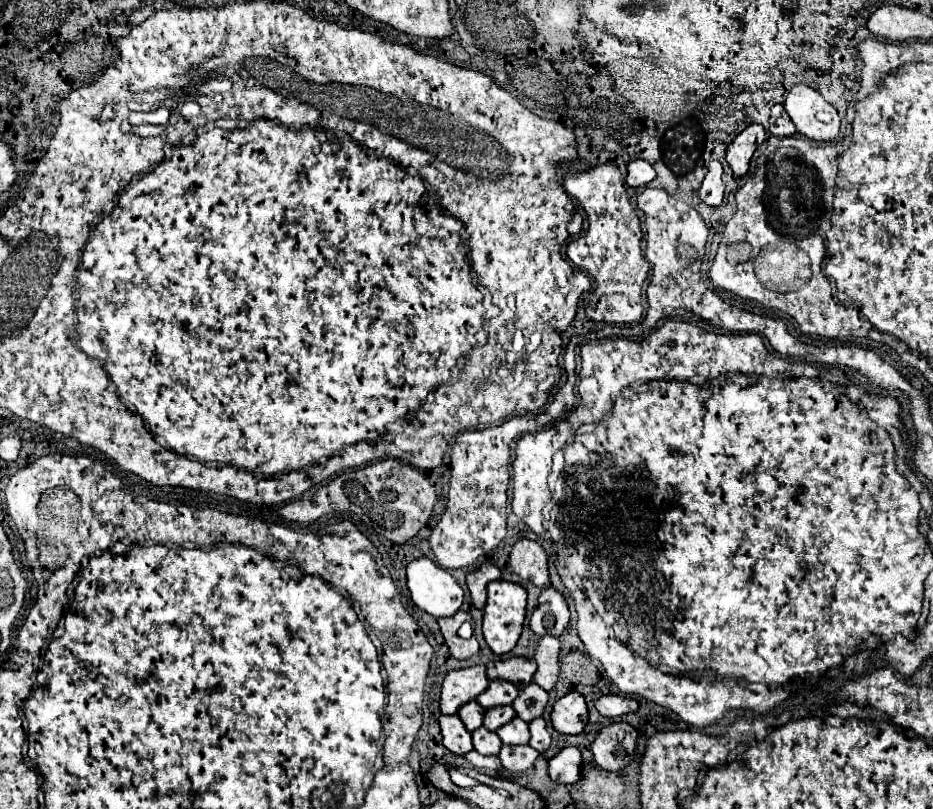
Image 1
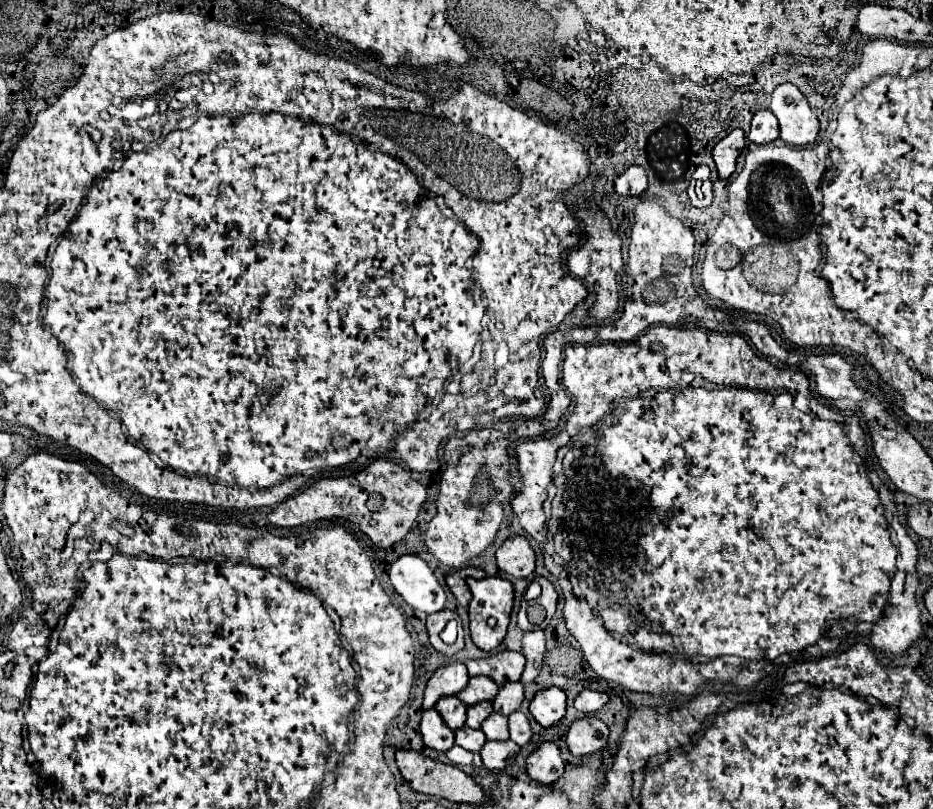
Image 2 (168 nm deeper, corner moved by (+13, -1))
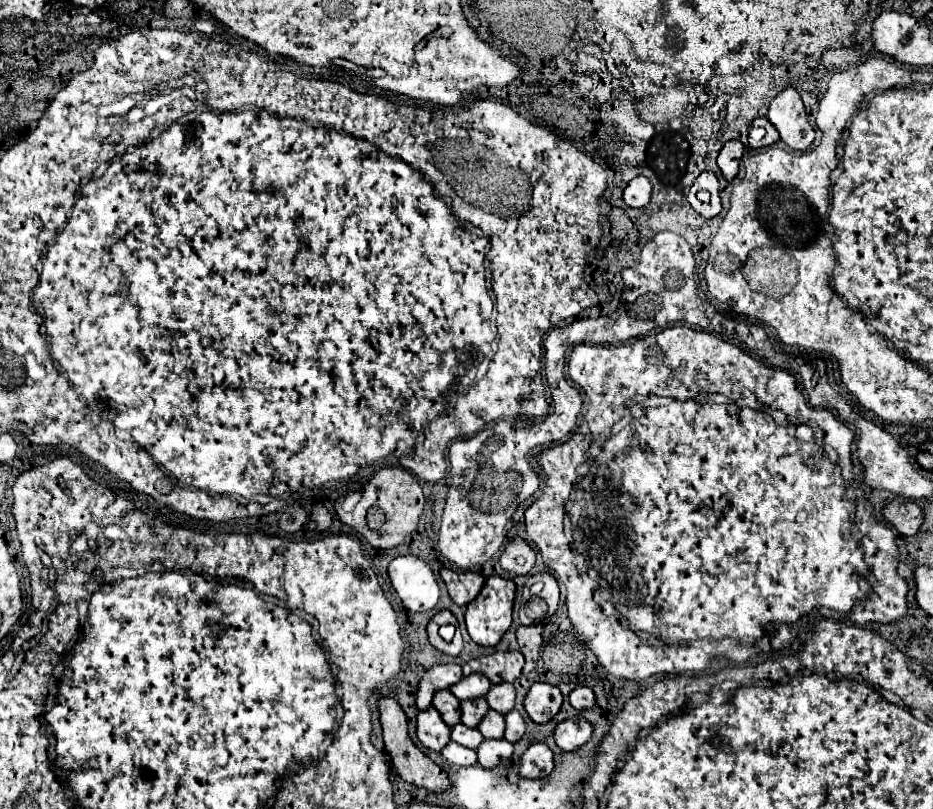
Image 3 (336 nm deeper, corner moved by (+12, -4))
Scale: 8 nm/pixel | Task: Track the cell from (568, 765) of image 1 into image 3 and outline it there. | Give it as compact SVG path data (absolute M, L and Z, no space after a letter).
M530 744L530 748L520 756L520 776L522 778L546 778L554 770L552 750L546 744Z

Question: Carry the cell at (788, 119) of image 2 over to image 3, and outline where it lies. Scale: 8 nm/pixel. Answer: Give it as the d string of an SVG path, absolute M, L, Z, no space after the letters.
M794 88L782 90L768 108L770 124L778 130L780 140L792 150L808 150L814 140L814 128L806 120L804 104Z

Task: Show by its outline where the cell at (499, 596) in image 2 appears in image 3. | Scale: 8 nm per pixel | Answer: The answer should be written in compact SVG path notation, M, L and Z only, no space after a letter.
M490 576L480 594L466 606L470 638L480 646L496 646L512 624L516 586L502 576Z

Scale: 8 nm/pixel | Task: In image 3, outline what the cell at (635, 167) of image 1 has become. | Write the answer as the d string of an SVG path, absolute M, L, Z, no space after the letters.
M636 176L634 180L628 182L624 190L624 202L632 208L642 208L650 202L650 192L652 192L650 180L646 176Z

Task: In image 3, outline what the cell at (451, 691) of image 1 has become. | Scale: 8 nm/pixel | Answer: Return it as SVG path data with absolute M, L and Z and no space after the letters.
M440 664L440 666L432 666L430 670L426 670L418 684L416 708L426 710L432 702L434 692L446 690L446 688L458 684L460 678L462 678L462 668L458 664Z

